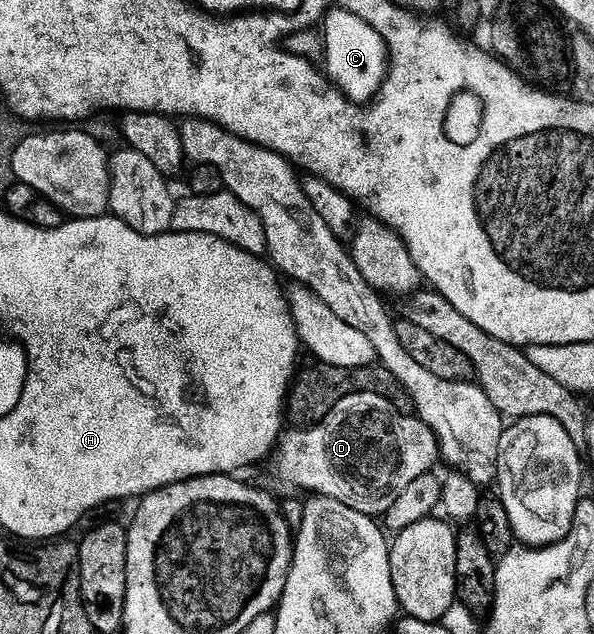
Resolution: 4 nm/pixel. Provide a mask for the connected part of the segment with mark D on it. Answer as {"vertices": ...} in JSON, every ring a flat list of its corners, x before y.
{"vertices":[[354,391,342,397,322,421,281,432,272,462,286,483,380,517,416,477,429,472,439,458,435,433,419,416,395,408,387,396]]}

